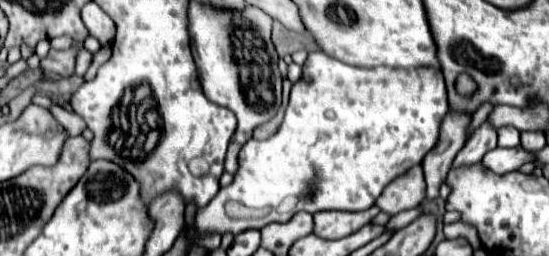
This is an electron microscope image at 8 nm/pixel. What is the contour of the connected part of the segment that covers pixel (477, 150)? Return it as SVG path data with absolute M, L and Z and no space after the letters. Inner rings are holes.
M484 122L482 126L478 126L470 140L466 142L466 146L458 152L456 160L454 160L454 166L462 166L462 164L476 164L482 160L482 156L496 148L496 128L490 126L488 122Z

